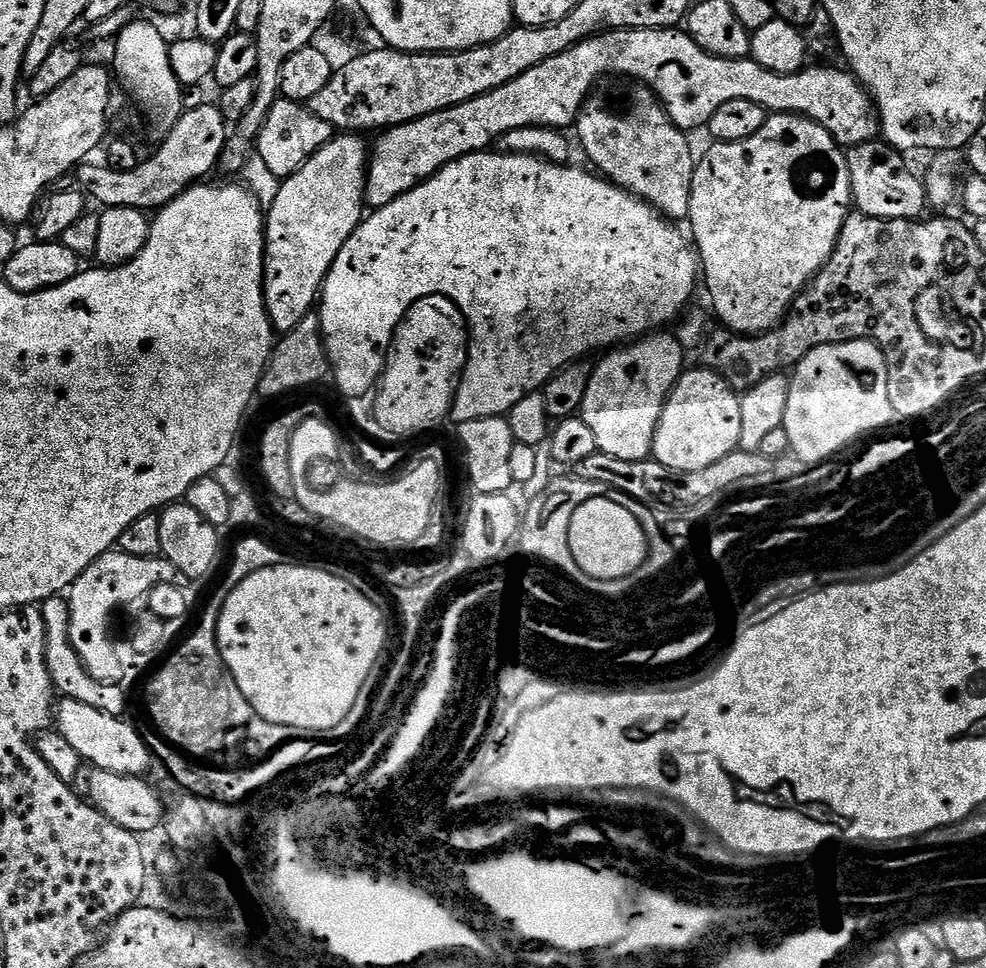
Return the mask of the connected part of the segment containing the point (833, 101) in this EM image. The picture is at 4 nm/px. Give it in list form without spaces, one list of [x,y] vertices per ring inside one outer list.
[[[618,28],[605,30],[595,36],[588,37],[581,44],[575,44],[570,50],[558,54],[554,58],[546,58],[546,62],[538,62],[534,70],[526,70],[526,74],[518,74],[514,82],[506,82],[506,86],[498,86],[498,90],[490,90],[490,94],[482,94],[478,98],[470,98],[470,102],[462,102],[458,106],[450,106],[441,112],[426,114],[408,124],[400,124],[397,128],[381,131],[375,137],[376,145],[370,148],[368,162],[368,181],[364,198],[369,209],[375,210],[394,202],[402,194],[414,190],[424,180],[429,180],[442,166],[454,162],[471,152],[482,152],[491,149],[502,134],[510,130],[522,130],[526,126],[542,126],[543,128],[558,128],[568,130],[580,118],[584,102],[592,95],[594,89],[605,78],[631,78],[652,89],[652,93],[660,99],[660,104],[666,114],[685,134],[692,134],[695,128],[703,129],[714,118],[714,110],[726,102],[749,100],[758,102],[769,114],[789,112],[792,116],[804,116],[813,120],[818,126],[826,129],[841,146],[865,144],[881,135],[880,118],[876,111],[868,89],[843,67],[820,66],[811,68],[805,66],[794,74],[774,74],[774,70],[766,70],[766,66],[758,66],[750,58],[731,60],[710,54],[694,42],[687,31],[680,28],[655,28],[654,30],[634,30],[633,28]]]

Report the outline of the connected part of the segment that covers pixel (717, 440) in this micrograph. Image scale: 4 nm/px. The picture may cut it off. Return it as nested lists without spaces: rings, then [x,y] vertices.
[[[701,366],[691,372],[685,371],[666,397],[664,409],[658,418],[658,426],[652,443],[652,456],[662,462],[662,466],[670,466],[670,470],[702,470],[718,462],[718,458],[726,458],[726,454],[737,451],[742,434],[742,406],[740,396],[729,386],[723,376],[707,366]]]

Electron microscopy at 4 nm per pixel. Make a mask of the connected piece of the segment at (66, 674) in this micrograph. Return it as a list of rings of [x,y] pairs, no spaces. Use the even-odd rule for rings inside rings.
[[[63,595],[51,596],[39,605],[42,622],[46,626],[46,666],[50,670],[52,684],[57,693],[65,700],[82,702],[82,706],[94,706],[102,714],[123,717],[128,708],[128,696],[125,685],[110,680],[94,678],[78,658],[78,650],[70,642],[70,606]]]

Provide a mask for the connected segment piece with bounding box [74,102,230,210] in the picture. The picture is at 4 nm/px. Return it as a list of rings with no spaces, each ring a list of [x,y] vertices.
[[[206,102],[198,110],[187,110],[180,120],[163,137],[160,149],[152,157],[141,159],[134,170],[114,170],[103,163],[85,163],[77,167],[77,176],[84,185],[83,191],[92,196],[104,208],[138,208],[159,210],[165,208],[174,198],[181,196],[187,188],[203,181],[220,163],[220,155],[228,145],[230,125],[215,103]]]

